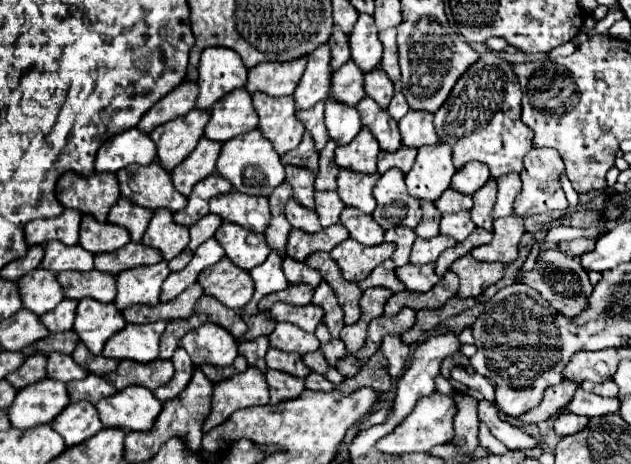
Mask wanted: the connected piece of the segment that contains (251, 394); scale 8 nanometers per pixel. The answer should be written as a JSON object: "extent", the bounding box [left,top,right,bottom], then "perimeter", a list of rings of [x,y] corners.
{"extent":[204,366,268,432],"perimeter":[[[248,366],[246,372],[226,378],[214,384],[214,398],[212,398],[212,412],[204,422],[204,432],[220,426],[240,408],[250,406],[264,406],[268,404],[268,382],[264,372],[258,368]]]}

